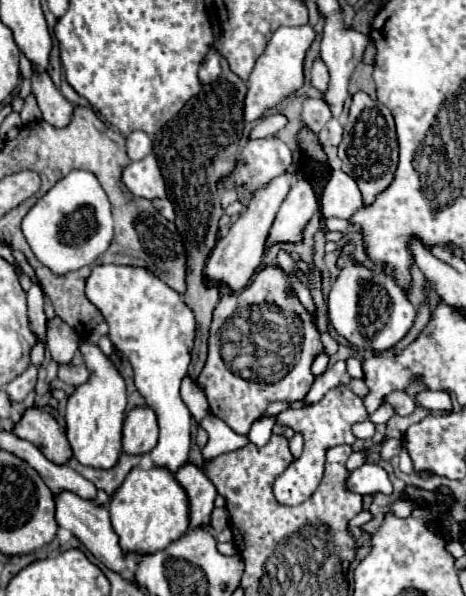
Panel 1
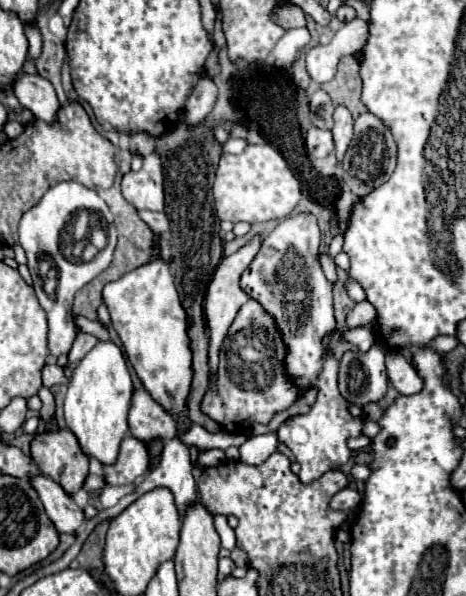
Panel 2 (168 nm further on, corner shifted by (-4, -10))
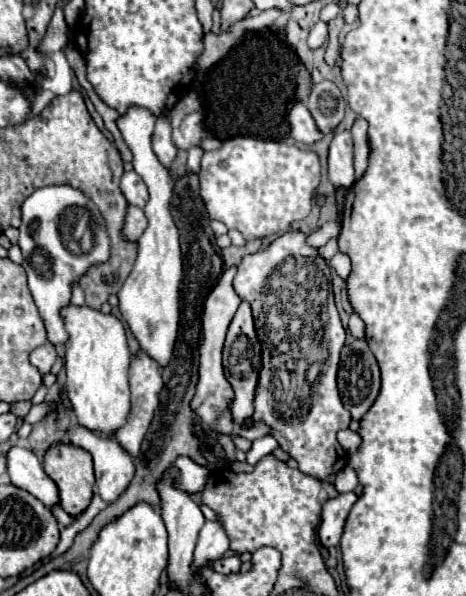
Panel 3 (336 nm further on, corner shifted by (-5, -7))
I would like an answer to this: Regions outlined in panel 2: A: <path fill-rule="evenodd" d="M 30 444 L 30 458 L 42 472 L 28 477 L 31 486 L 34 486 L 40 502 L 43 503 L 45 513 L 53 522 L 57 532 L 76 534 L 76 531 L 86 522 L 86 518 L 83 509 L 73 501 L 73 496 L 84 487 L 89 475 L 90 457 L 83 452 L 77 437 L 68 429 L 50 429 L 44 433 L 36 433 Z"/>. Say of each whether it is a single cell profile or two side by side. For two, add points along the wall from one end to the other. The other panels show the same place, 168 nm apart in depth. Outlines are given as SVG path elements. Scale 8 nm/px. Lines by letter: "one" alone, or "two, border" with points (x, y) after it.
A: two, border (42, 473), (49, 475), (72, 497)

